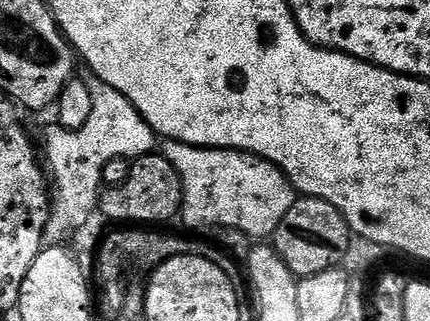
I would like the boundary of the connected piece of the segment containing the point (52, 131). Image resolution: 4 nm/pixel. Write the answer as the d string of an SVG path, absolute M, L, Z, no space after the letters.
M93 77L87 84L91 93L91 117L87 123L74 131L58 125L52 125L45 131L45 159L53 174L51 214L41 231L45 247L68 244L68 239L76 231L88 225L89 214L96 212L99 207L98 192L103 187L101 174L108 162L140 159L150 154L159 143L159 136L153 126L141 116L135 105L131 105L127 97L123 97L123 93L119 93L119 89L113 87L112 82Z

